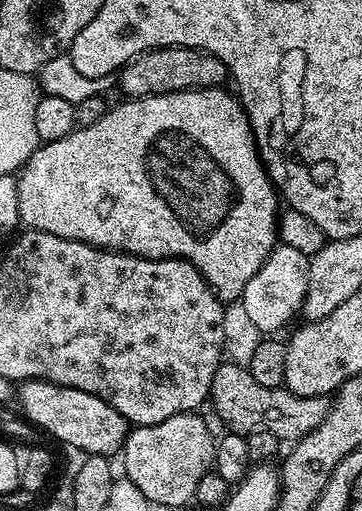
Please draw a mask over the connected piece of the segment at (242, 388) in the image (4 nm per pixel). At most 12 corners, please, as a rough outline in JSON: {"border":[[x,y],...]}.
{"border":[[221,362],[210,407],[229,432],[306,437],[329,400],[258,385]]}

